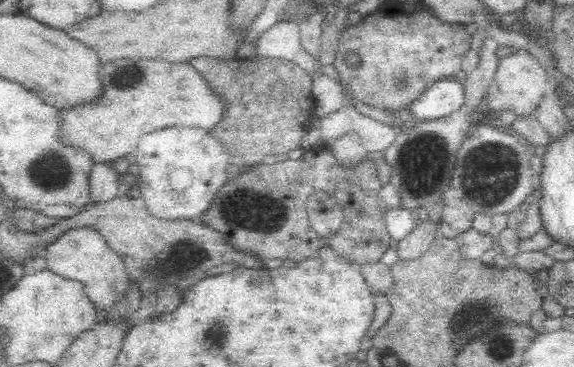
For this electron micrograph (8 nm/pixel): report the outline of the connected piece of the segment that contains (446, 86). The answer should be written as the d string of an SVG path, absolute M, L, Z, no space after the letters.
M456 76L440 78L424 89L420 98L411 106L411 112L420 121L444 118L458 112L465 105L466 97L465 84L458 81Z

